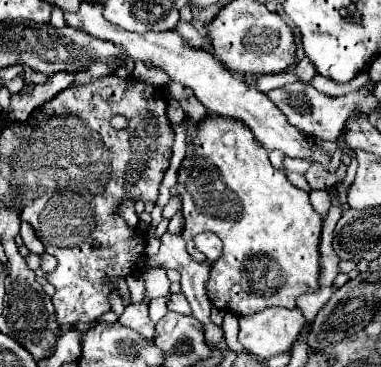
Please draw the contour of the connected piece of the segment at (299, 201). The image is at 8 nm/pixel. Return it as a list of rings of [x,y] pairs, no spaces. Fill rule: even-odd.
[[[207,115],[197,125],[189,155],[193,157],[185,157],[177,173],[177,193],[183,201],[183,239],[187,241],[187,251],[195,261],[203,263],[205,255],[197,251],[193,237],[197,233],[211,231],[223,241],[223,253],[211,265],[207,285],[211,303],[217,309],[231,311],[235,315],[253,315],[267,307],[293,309],[299,295],[315,293],[319,289],[319,235],[323,221],[313,211],[309,193],[295,187],[287,179],[285,171],[271,165],[265,147],[261,147],[257,139],[249,135],[249,127],[245,127],[245,123],[237,123],[237,119]]]

